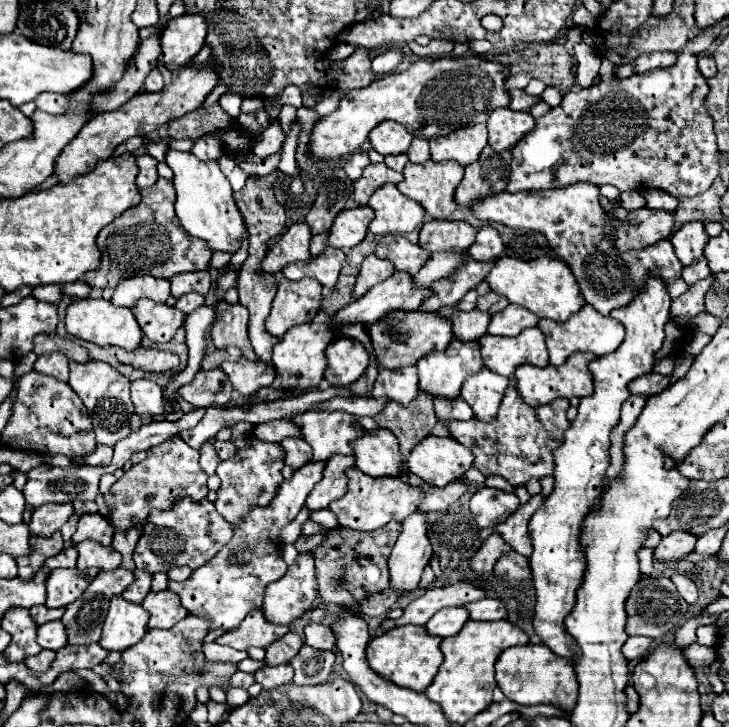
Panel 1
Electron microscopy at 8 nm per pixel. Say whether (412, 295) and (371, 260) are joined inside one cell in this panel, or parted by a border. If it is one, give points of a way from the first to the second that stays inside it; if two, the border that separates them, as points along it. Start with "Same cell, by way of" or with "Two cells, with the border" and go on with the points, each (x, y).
Two cells, with the border (354, 299), (362, 298), (371, 291), (373, 286), (380, 284), (383, 280), (387, 280), (396, 271)

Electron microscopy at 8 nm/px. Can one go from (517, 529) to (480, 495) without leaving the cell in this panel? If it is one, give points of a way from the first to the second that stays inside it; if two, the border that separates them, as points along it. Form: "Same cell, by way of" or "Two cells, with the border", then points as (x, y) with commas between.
Two cells, with the border (480, 529), (492, 528), (502, 524), (517, 510), (520, 503)

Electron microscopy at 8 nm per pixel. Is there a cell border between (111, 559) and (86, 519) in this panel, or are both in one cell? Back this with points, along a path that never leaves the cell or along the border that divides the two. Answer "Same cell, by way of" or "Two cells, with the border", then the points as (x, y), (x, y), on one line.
Two cells, with the border (74, 545), (79, 544), (79, 542), (84, 542), (85, 540), (94, 540), (100, 542), (101, 544), (104, 544), (105, 546), (111, 545)

